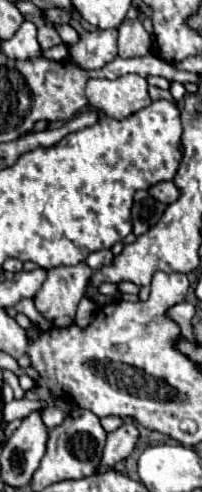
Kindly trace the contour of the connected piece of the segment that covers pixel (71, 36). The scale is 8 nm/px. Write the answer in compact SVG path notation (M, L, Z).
M60 25L60 27L58 27L58 35L62 37L62 41L64 41L66 45L74 45L74 43L78 43L78 37L80 37L70 25Z

